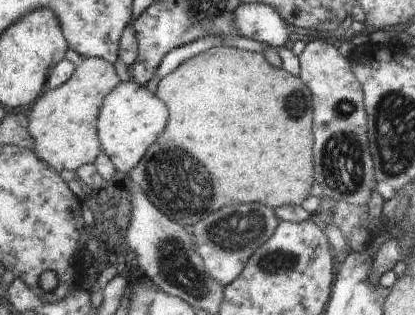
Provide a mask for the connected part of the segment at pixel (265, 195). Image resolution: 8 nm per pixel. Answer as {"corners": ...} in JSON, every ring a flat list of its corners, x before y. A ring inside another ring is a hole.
{"corners":[[217,45,185,60,172,73,163,77,158,83,155,94,169,109,169,120,166,129,162,135,159,135,157,143,152,144,140,163,133,167,132,179,140,183,144,195,160,211,164,211,164,215,168,215,172,221,176,221,184,228,189,228,198,223,200,219,204,219,204,215,210,215,212,211,218,211,226,205,258,202,275,210,280,206,301,206,304,199,310,195,310,189,314,183,314,179,312,179,312,175,314,175,314,171,312,171,312,98,311,91,299,76,286,72,284,68,272,66,260,52]]}

